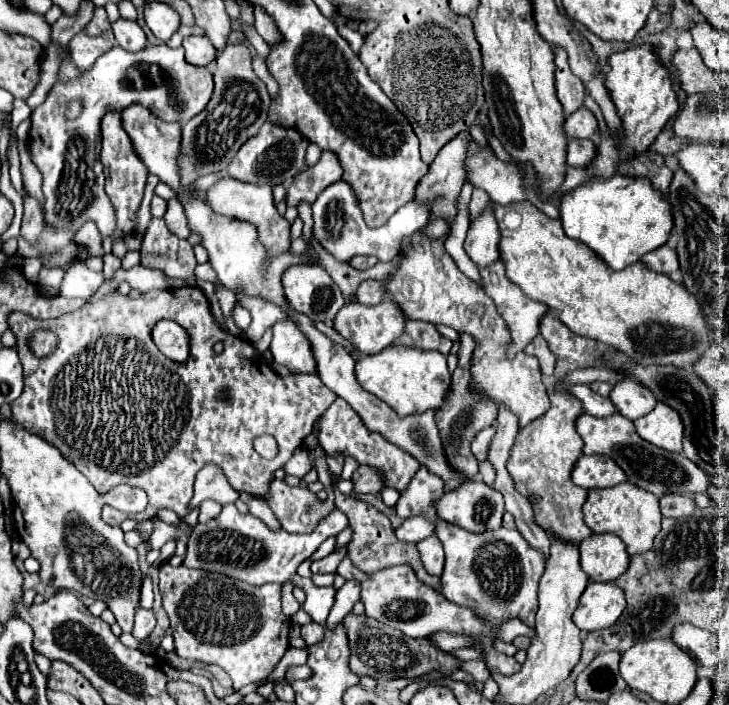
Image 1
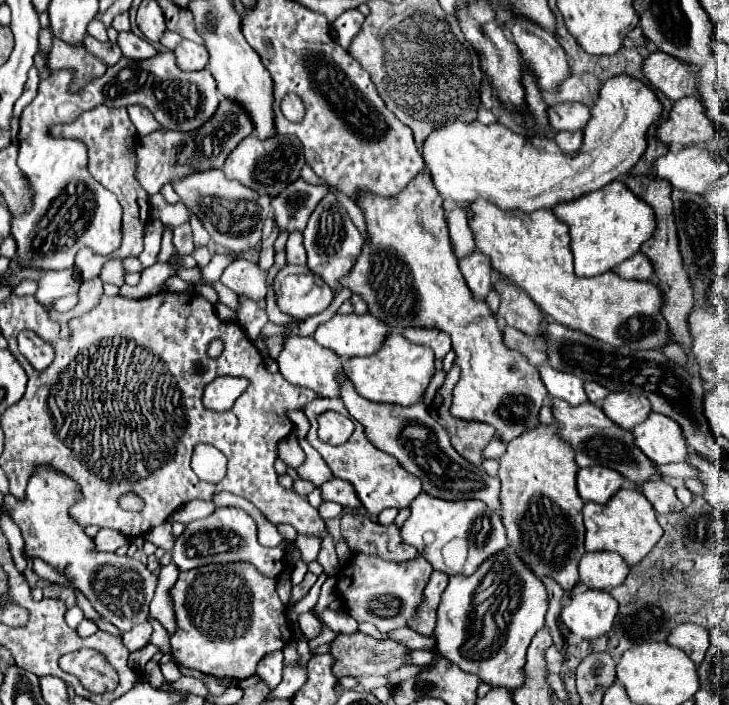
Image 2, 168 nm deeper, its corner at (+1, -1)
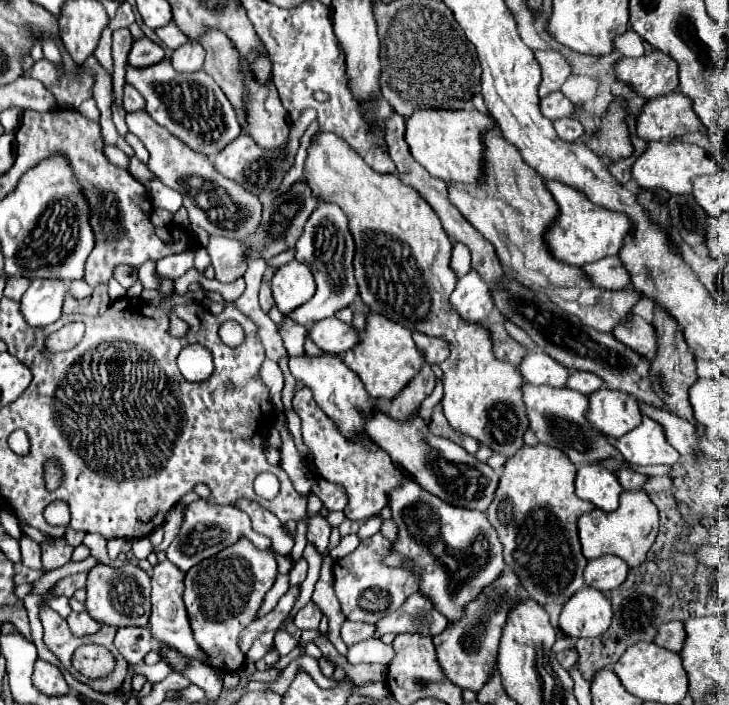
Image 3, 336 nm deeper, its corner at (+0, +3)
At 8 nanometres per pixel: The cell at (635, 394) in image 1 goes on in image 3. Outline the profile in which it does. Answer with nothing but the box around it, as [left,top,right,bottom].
[585,387,641,439]

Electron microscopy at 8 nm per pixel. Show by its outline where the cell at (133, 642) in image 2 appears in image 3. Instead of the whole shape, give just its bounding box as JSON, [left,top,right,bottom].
[115,627,153,665]

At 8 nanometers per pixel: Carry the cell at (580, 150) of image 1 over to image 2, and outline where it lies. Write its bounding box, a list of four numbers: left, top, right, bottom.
[554,131,582,153]

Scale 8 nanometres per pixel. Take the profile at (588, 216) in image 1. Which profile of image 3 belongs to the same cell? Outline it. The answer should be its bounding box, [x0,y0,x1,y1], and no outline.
[543,181,633,267]

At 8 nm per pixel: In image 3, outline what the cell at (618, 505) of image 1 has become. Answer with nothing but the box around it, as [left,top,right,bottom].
[577,491,659,569]

